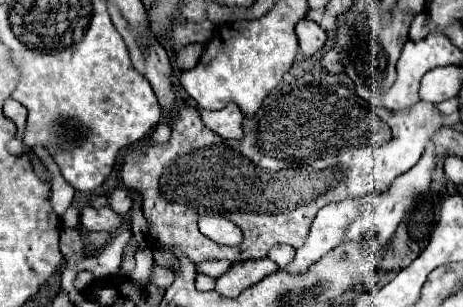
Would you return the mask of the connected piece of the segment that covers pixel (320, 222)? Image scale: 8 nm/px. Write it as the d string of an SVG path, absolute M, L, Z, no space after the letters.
M371 193L371 195L363 197L363 199L347 199L347 201L325 205L317 213L305 245L301 245L295 251L295 257L285 267L285 273L289 273L289 275L305 273L317 259L321 259L325 253L335 249L343 239L345 227L359 213L361 203L369 201L373 195L375 193Z

